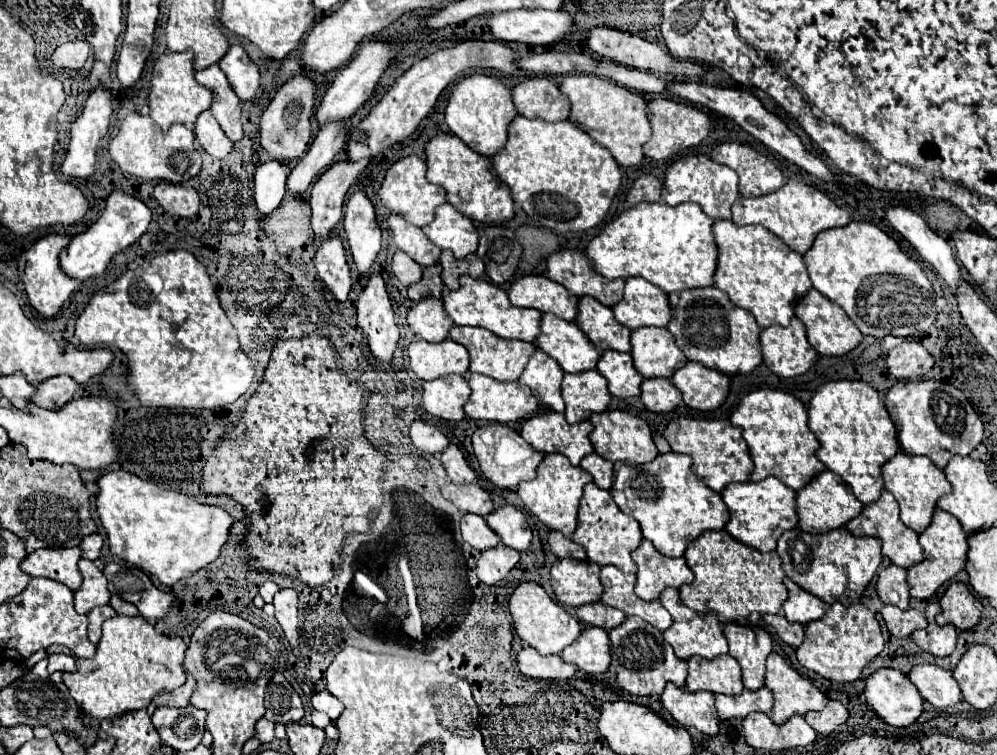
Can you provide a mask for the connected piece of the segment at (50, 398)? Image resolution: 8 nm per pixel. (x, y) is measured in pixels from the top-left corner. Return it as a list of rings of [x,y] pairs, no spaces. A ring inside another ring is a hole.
[[[66,375],[50,377],[50,379],[42,381],[42,385],[36,387],[34,403],[40,405],[42,409],[60,409],[76,397],[78,389],[80,389],[80,385]]]

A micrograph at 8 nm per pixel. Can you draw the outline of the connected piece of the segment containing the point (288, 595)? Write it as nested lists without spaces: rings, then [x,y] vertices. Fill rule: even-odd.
[[[280,589],[280,593],[274,595],[274,607],[276,607],[276,619],[292,651],[298,653],[298,595],[296,591]]]

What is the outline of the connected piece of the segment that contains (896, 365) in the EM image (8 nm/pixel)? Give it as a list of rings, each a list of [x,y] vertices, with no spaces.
[[[904,341],[888,353],[886,365],[896,379],[910,381],[922,379],[934,367],[934,357],[918,341]]]

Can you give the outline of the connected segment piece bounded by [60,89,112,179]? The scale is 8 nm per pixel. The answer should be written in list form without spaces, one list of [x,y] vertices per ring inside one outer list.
[[[96,89],[94,93],[90,93],[90,97],[86,99],[82,115],[72,123],[68,153],[66,153],[66,159],[64,159],[62,169],[60,169],[62,175],[66,175],[66,177],[82,177],[82,179],[90,179],[94,175],[96,151],[100,147],[102,137],[108,133],[110,115],[112,115],[112,93],[106,93],[104,89]]]

